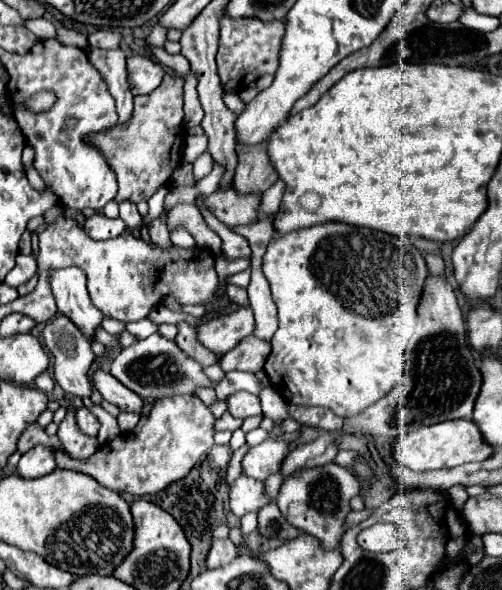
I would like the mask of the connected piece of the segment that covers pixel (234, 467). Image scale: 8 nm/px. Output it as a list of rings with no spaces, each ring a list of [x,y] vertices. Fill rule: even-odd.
[[[244,444],[242,448],[238,448],[234,454],[232,454],[232,460],[230,460],[230,464],[228,464],[228,474],[226,474],[226,482],[230,487],[232,482],[236,480],[236,476],[242,472],[242,458],[246,456],[246,452],[248,452],[248,444]]]

